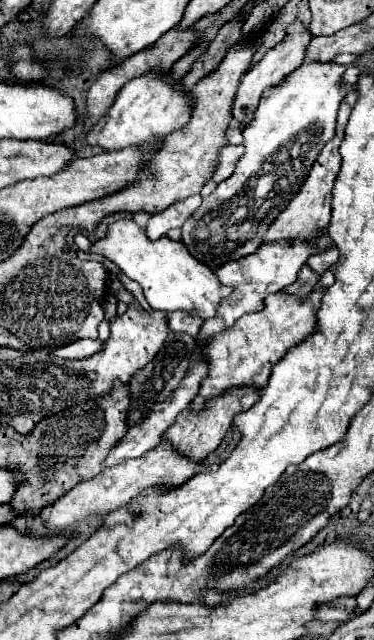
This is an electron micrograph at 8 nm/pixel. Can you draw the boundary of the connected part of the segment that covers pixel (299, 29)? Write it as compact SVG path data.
M297 20L291 22L285 32L287 32L285 38L245 72L241 84L238 86L232 113L233 117L242 125L248 124L253 119L255 108L259 106L259 98L261 98L263 90L281 84L287 78L287 74L291 74L295 68L299 68L303 64L303 48L307 48L307 44L311 42L311 38L313 38L311 32L303 26L303 22L297 22Z

